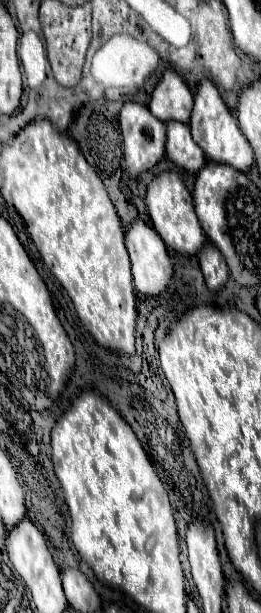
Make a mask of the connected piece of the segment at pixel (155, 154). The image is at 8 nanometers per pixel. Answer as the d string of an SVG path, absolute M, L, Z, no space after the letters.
M126 101L120 111L124 161L132 177L140 177L164 157L166 125L146 105Z

